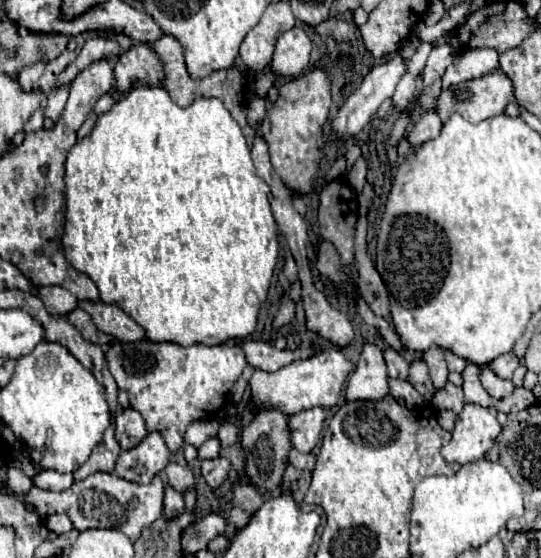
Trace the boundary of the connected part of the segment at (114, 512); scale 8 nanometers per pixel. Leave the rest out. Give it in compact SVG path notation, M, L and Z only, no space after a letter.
M92 473L82 481L74 481L68 491L44 491L40 487L32 487L22 501L28 511L38 513L40 517L48 517L54 511L66 513L72 525L78 531L86 531L92 527L100 529L116 529L128 535L132 541L140 537L144 527L150 527L162 515L162 499L164 499L164 481L156 475L150 485L138 485L132 481L124 481L112 473Z

